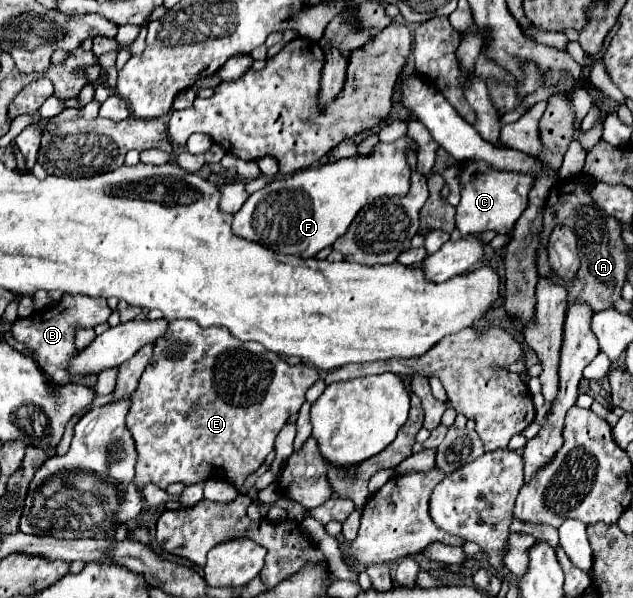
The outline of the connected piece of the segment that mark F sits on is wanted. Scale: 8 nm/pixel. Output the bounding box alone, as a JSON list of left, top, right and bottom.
[232,137,416,257]

